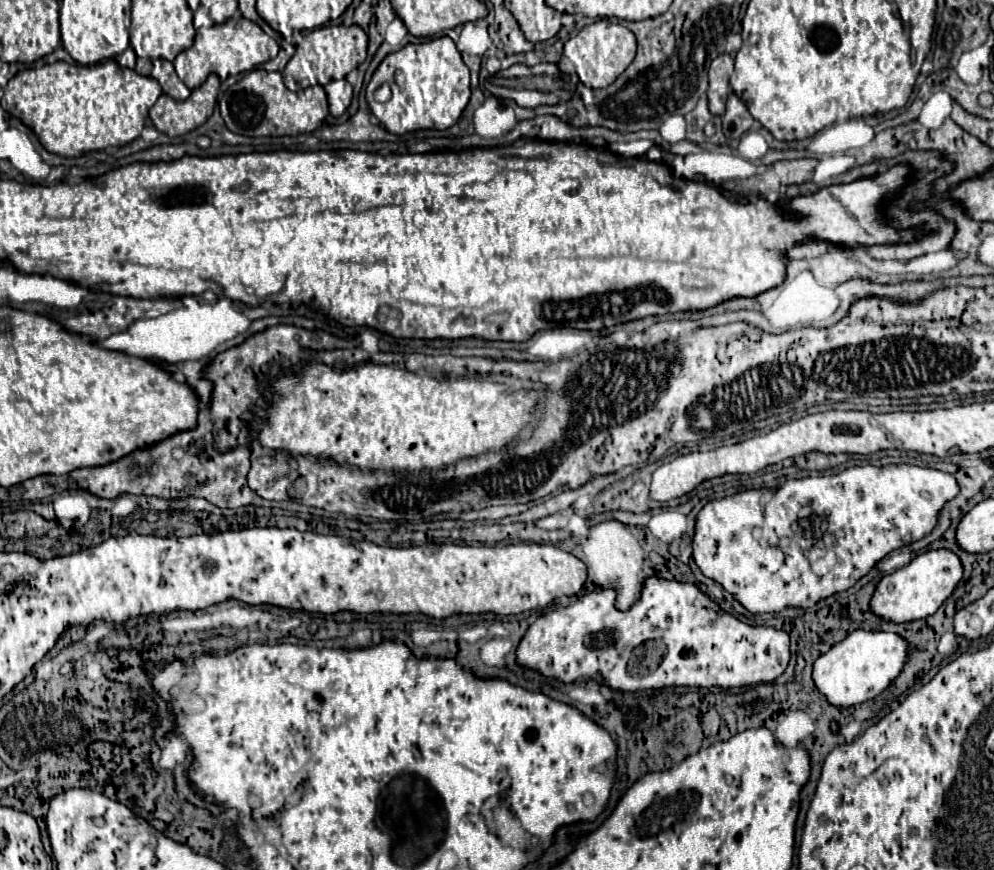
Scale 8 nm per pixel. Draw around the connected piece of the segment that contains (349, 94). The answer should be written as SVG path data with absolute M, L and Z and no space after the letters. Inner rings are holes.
M341 79L341 81L331 81L329 85L325 85L325 91L329 99L329 113L333 117L343 115L353 99L353 87L345 79Z

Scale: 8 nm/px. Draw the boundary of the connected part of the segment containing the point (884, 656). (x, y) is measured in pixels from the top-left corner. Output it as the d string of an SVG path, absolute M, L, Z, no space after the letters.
M855 629L841 643L833 645L825 655L815 661L813 681L817 689L837 707L851 707L865 703L883 693L903 671L907 663L909 643L905 637L889 631L863 631Z

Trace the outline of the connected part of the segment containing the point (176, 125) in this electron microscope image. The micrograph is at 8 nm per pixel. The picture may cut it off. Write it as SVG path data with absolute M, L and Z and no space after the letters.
M209 75L207 81L199 89L193 89L189 99L185 101L173 101L169 95L161 95L151 107L149 117L157 131L169 137L185 135L211 117L217 103L217 95L219 77Z

